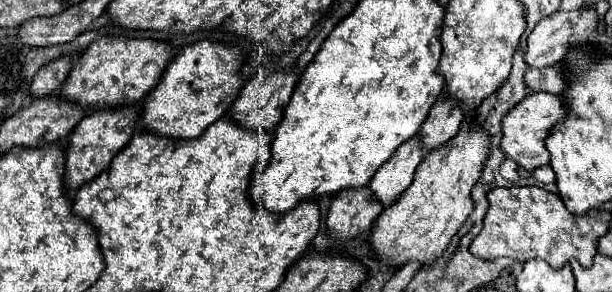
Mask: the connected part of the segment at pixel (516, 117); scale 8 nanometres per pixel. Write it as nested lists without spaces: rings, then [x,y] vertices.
[[[531,93],[521,103],[517,103],[503,119],[503,141],[501,147],[507,153],[509,159],[515,159],[519,167],[533,171],[537,167],[549,165],[549,151],[545,147],[545,139],[549,137],[549,131],[565,117],[569,115],[569,109],[565,105],[563,95],[551,95],[551,93]]]

